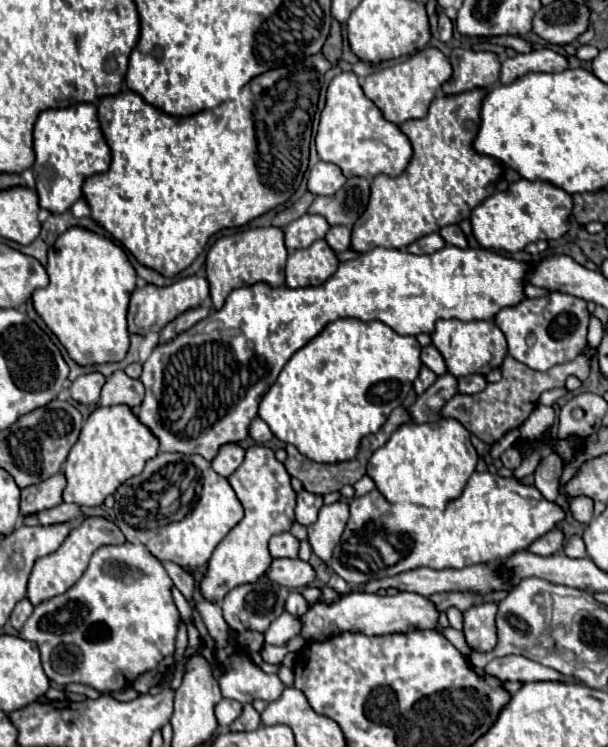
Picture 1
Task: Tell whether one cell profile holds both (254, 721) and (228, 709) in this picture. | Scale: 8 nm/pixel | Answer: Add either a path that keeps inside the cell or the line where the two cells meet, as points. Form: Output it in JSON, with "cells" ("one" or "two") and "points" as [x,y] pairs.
{"cells":"two","points":[[228,729],[232,725],[232,722],[234,722],[234,720],[236,720],[236,718],[238,718],[240,714],[242,714],[243,705]]}

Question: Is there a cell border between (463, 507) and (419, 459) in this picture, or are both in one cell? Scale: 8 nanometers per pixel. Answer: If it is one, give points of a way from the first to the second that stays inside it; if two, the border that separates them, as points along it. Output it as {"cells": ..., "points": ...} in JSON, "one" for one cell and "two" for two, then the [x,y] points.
{"cells":"two","points":[[376,489],[391,503],[412,503],[427,506],[428,508],[445,510],[450,502],[460,498],[470,476],[476,471]]}

